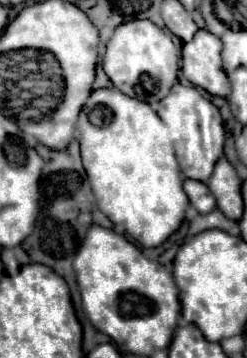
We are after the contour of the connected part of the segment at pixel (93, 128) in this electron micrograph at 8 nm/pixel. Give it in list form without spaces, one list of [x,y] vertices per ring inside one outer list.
[[[119,89],[93,91],[81,109],[77,129],[81,133],[83,167],[97,207],[115,225],[121,225],[139,245],[159,247],[179,229],[189,205],[183,191],[181,163],[177,163],[177,160],[183,161],[179,159],[179,149],[183,145],[181,137],[189,137],[183,135],[189,131],[177,131],[173,151],[169,129],[159,115],[147,103],[131,99]]]

